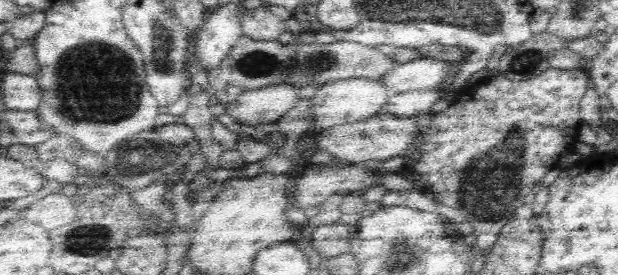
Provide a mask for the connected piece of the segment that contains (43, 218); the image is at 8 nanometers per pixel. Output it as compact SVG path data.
M50 193L19 212L26 220L40 224L46 230L60 228L64 222L74 220L76 205L64 193Z

